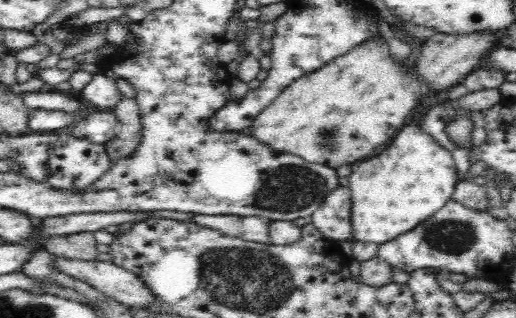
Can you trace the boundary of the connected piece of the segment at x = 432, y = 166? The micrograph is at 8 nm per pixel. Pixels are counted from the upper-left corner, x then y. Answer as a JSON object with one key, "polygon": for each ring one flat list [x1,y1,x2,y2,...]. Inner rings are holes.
{"polygon":[[419,120,405,126,389,144,389,148,383,150,379,156,360,160,357,168,353,168,351,173,348,190,351,194,353,238,377,245,413,230,425,219,432,217,437,210,441,210,441,207,445,206,445,202,452,199,456,185,460,182,451,150,441,144,439,137,425,133]]}

